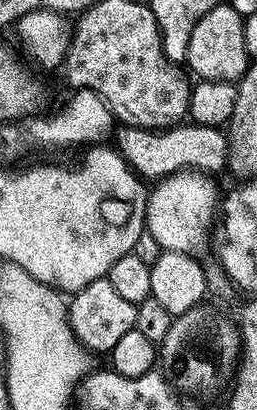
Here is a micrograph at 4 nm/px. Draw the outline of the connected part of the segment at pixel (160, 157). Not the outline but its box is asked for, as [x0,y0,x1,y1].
[115,123,230,179]

